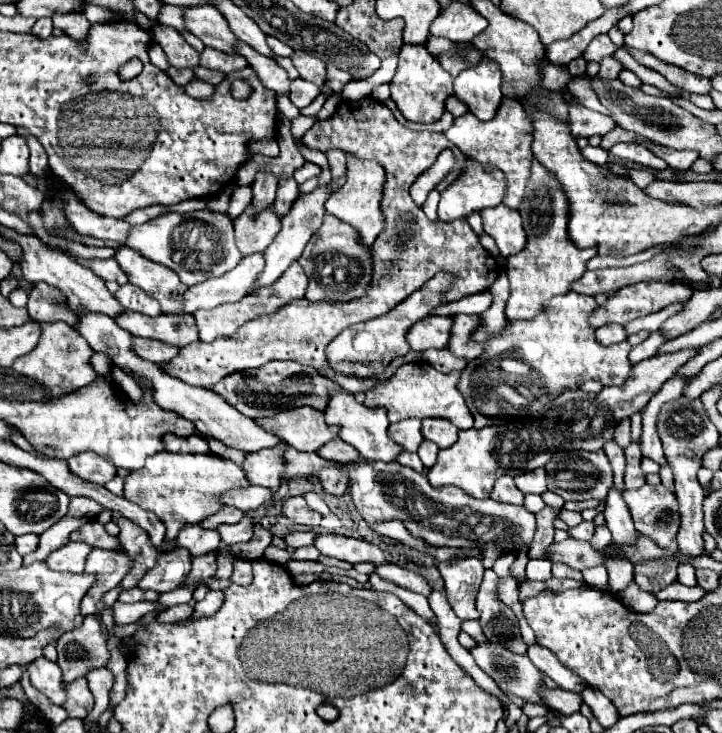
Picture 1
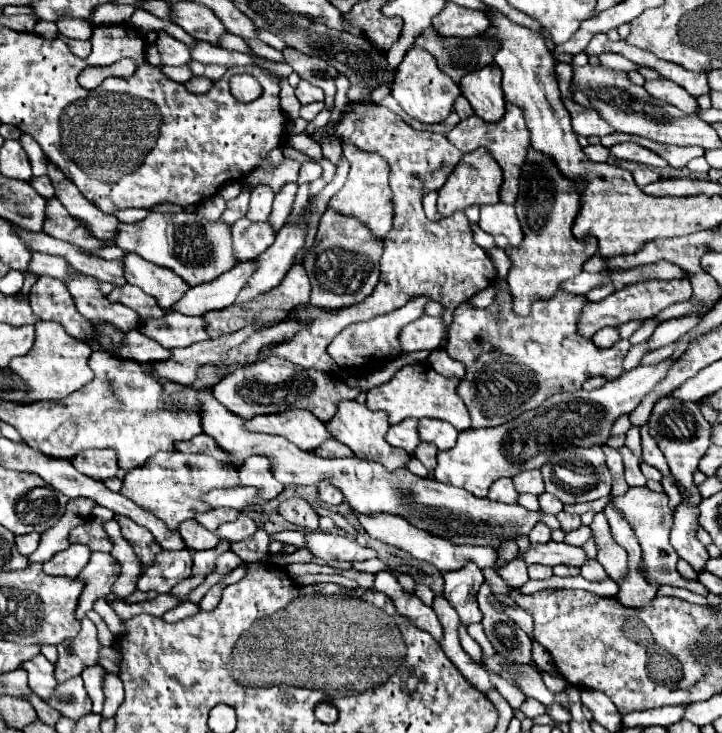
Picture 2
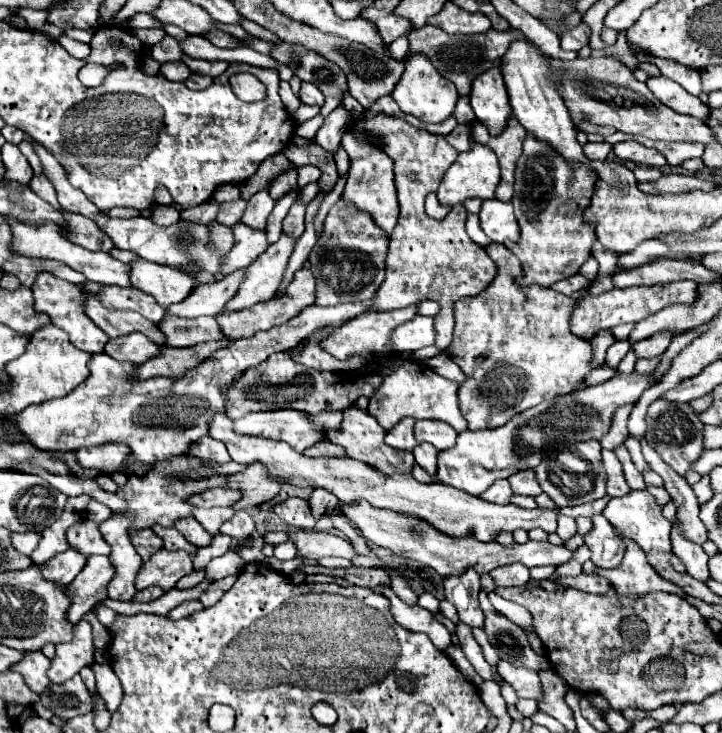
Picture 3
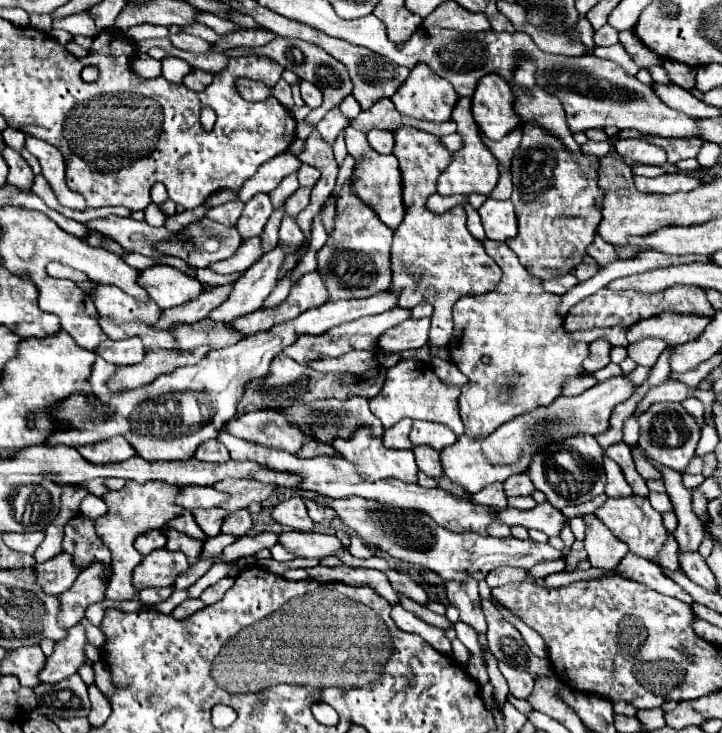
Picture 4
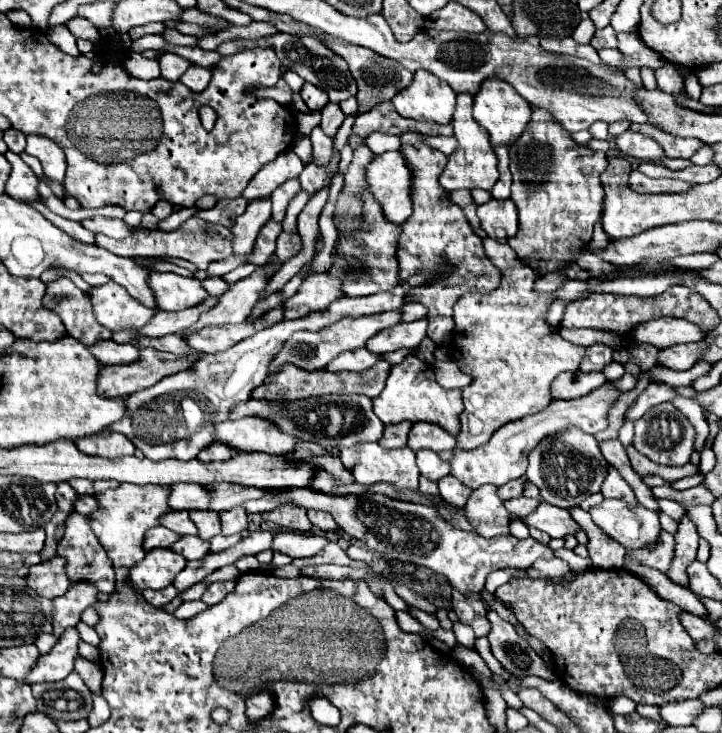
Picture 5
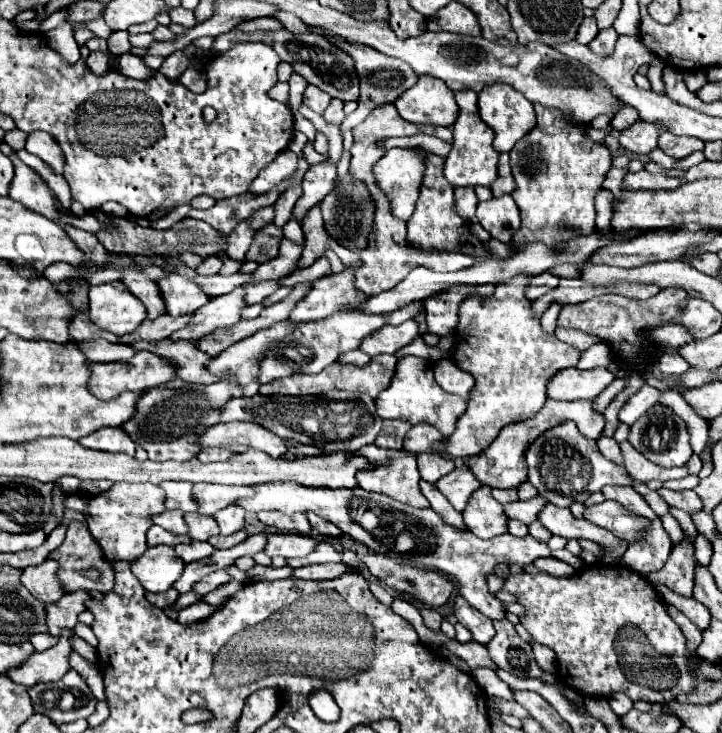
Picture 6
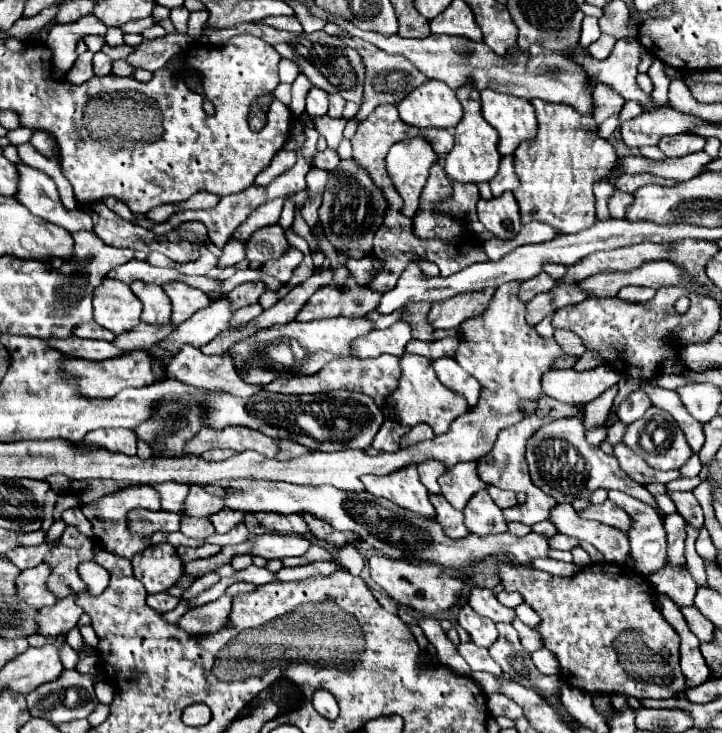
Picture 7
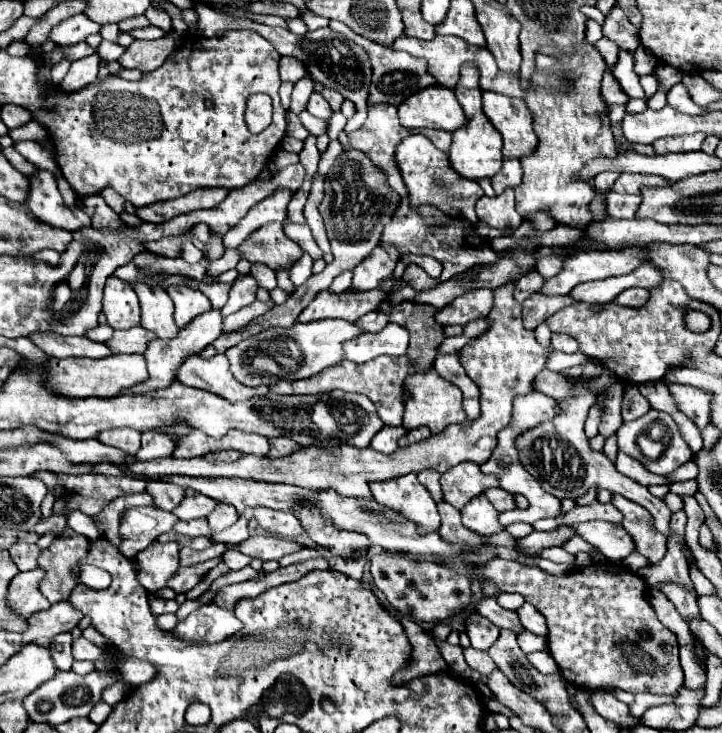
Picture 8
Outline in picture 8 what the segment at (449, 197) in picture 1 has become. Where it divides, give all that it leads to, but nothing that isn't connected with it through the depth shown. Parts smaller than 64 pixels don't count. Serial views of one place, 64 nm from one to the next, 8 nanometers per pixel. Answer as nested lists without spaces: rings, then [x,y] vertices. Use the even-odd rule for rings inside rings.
[[[464,66],[464,70],[460,70],[460,82],[454,88],[454,94],[460,102],[460,106],[464,108],[466,114],[466,124],[460,126],[454,132],[454,140],[452,146],[448,150],[450,156],[450,166],[456,174],[460,174],[462,178],[468,180],[482,180],[482,178],[492,178],[500,166],[502,166],[502,138],[500,132],[484,118],[484,112],[480,110],[482,106],[482,90],[478,88],[478,70],[476,66]]]

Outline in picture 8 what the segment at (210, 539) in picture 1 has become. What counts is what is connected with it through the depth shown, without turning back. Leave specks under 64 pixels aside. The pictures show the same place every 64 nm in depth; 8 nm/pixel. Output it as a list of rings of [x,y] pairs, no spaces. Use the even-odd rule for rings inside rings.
[[[156,506],[128,508],[120,526],[120,534],[124,534],[124,546],[120,546],[120,552],[126,558],[136,556],[138,550],[150,546],[160,534],[170,532],[176,522],[178,518],[172,512],[160,510]]]

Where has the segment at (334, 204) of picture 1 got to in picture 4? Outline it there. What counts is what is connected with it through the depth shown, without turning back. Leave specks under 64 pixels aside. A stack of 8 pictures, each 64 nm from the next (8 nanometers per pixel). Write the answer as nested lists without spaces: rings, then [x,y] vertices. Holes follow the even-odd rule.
[[[348,126],[344,130],[344,140],[346,140],[346,148],[348,154],[356,160],[354,172],[352,172],[352,192],[368,206],[376,212],[376,216],[388,226],[388,228],[396,228],[402,222],[404,216],[404,204],[400,198],[400,170],[398,170],[398,162],[394,154],[380,154],[376,152],[368,140],[366,134]]]

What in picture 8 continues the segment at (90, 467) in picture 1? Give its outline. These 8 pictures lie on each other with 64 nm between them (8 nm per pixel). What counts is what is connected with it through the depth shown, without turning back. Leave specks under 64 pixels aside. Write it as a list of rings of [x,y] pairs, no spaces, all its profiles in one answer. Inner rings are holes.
[[[116,428],[116,430],[104,430],[98,434],[98,440],[102,444],[114,446],[126,454],[136,454],[140,448],[140,432],[128,430],[128,428]]]

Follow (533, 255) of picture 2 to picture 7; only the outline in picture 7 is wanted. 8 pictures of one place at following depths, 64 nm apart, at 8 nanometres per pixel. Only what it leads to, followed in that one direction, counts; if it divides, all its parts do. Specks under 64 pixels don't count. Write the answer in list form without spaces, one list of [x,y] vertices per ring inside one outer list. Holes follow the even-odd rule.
[[[532,100],[538,118],[538,134],[534,140],[522,142],[514,152],[514,170],[520,188],[514,190],[520,206],[522,224],[542,222],[560,234],[574,234],[588,230],[596,222],[594,212],[594,182],[608,178],[618,160],[608,140],[596,136],[596,122],[592,116],[576,114],[570,106]]]

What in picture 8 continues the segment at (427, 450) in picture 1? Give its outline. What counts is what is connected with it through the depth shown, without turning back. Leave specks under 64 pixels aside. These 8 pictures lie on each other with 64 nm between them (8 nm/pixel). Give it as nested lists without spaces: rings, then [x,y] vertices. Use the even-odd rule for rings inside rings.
[[[426,468],[426,470],[422,470],[422,472],[418,474],[420,484],[424,484],[424,486],[428,488],[428,492],[432,494],[432,498],[434,498],[436,502],[442,500],[442,490],[440,490],[438,478],[440,478],[440,472],[438,472],[438,470],[432,470],[432,468]]]

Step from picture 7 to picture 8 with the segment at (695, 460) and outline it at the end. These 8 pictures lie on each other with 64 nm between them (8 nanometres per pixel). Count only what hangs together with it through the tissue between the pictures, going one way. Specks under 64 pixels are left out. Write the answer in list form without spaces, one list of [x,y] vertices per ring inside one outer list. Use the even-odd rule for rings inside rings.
[[[694,460],[686,462],[682,468],[678,468],[676,472],[670,474],[670,482],[680,482],[680,480],[692,480],[698,476],[698,466]]]

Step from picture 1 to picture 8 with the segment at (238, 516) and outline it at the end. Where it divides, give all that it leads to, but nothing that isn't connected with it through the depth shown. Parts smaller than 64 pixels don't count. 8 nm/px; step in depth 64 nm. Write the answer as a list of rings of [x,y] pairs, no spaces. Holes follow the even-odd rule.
[[[196,518],[196,520],[180,520],[176,522],[176,532],[178,534],[184,534],[184,536],[210,536],[212,530],[206,522],[206,518]]]

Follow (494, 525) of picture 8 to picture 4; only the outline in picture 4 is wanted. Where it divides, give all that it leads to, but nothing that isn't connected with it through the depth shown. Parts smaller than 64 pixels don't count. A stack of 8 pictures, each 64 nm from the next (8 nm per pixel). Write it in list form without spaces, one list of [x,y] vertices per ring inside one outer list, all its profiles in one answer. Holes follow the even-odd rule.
[[[496,482],[486,486],[484,490],[480,490],[478,494],[470,496],[476,504],[486,504],[486,506],[498,506],[504,508],[506,506],[506,494],[504,494],[504,484]],[[497,520],[489,525],[487,531],[490,536],[497,538],[507,538],[511,536],[510,527],[501,522],[498,522]]]

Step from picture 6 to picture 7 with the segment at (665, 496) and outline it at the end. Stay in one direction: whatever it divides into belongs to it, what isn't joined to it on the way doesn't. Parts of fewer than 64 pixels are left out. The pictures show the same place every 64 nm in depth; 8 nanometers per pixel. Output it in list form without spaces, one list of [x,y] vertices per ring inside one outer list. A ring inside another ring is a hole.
[[[670,492],[666,494],[670,496],[670,500],[676,504],[676,510],[678,514],[682,514],[686,520],[692,522],[692,526],[700,528],[702,522],[704,522],[704,516],[702,516],[702,508],[696,500],[696,496],[692,492]]]

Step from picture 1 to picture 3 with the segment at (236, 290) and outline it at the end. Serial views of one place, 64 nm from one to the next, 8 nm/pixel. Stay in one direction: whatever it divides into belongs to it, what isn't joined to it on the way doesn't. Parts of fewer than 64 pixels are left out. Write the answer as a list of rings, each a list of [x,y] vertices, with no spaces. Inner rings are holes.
[[[242,268],[222,276],[214,284],[198,284],[182,302],[172,304],[168,308],[168,314],[184,316],[184,318],[216,316],[236,296],[236,290],[244,280],[244,276],[246,276],[246,270]]]

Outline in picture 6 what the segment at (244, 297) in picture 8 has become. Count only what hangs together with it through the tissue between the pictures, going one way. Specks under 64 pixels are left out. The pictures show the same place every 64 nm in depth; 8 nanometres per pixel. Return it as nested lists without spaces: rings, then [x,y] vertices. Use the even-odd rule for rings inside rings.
[[[264,280],[264,282],[250,284],[250,286],[246,286],[246,302],[248,304],[262,302],[266,296],[270,296],[276,290],[278,290],[278,280]]]

